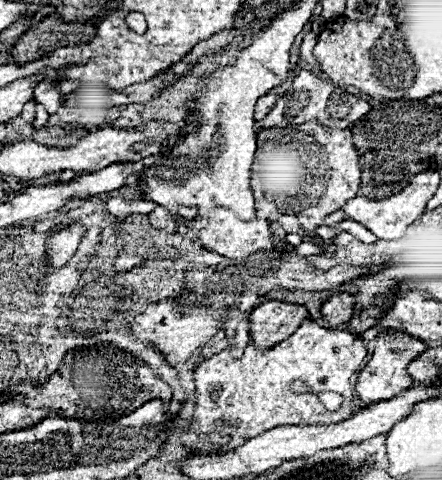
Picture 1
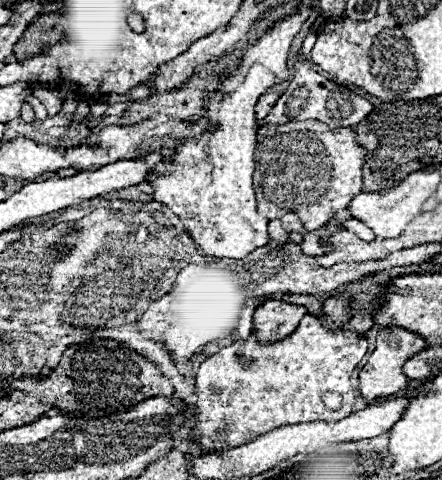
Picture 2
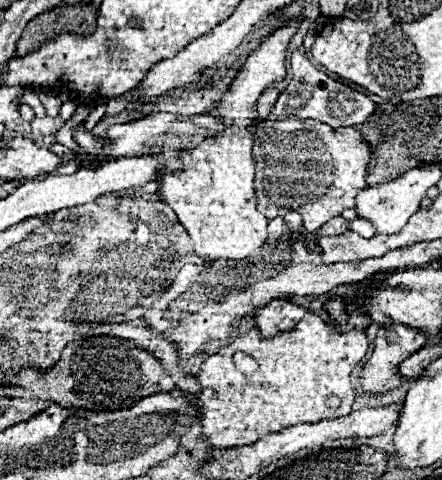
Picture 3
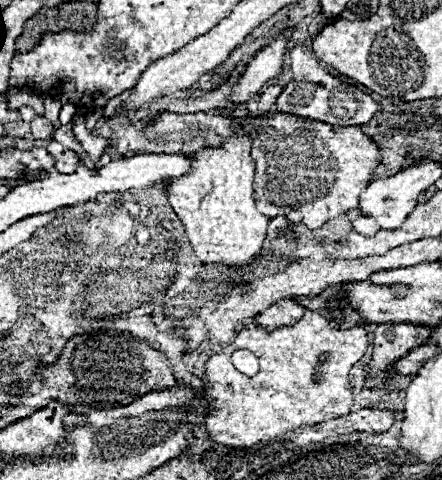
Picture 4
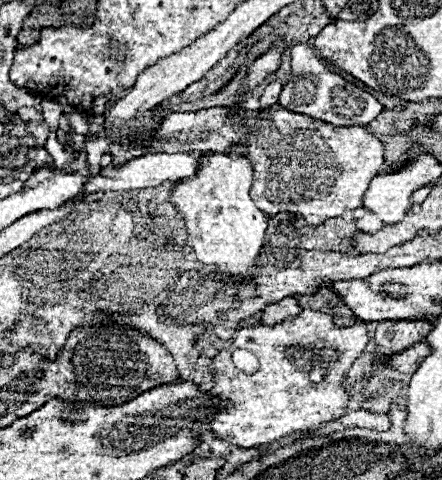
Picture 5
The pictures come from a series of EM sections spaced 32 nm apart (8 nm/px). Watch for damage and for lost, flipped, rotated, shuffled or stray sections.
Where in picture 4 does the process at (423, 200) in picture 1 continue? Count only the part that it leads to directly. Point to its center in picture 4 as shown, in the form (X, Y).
(390, 201)

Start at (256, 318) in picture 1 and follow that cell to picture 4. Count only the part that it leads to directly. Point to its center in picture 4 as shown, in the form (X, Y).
(285, 313)

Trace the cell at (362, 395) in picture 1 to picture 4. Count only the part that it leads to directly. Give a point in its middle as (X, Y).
(393, 339)

